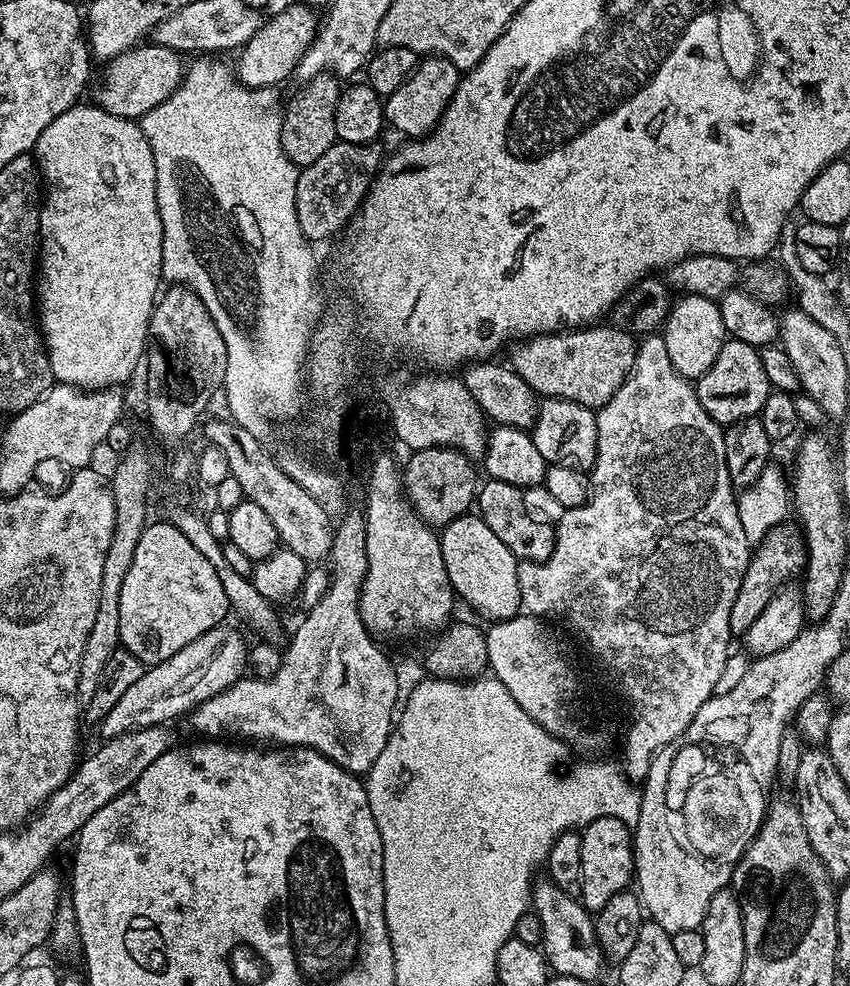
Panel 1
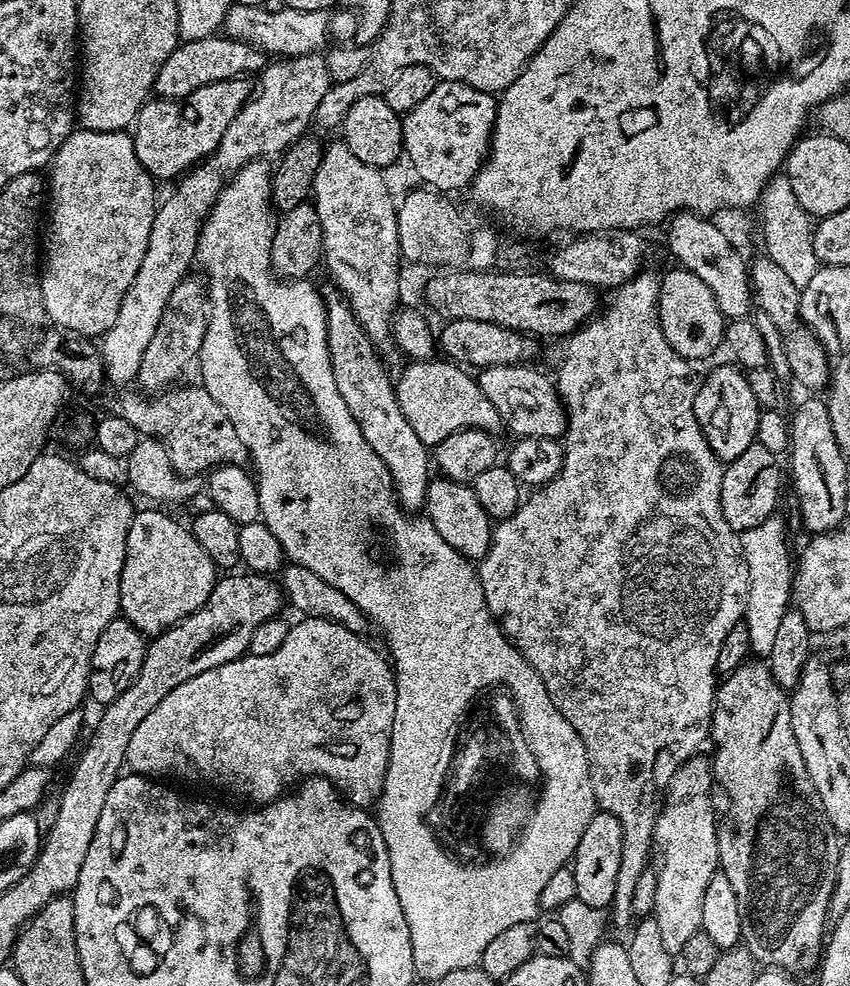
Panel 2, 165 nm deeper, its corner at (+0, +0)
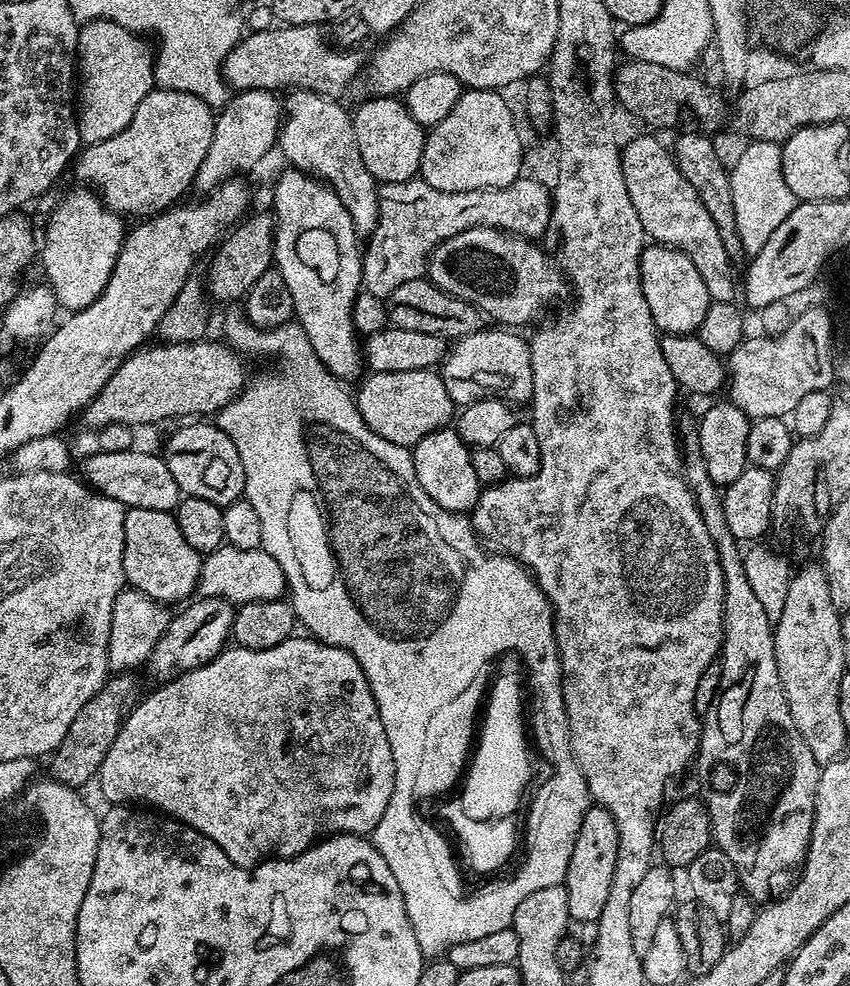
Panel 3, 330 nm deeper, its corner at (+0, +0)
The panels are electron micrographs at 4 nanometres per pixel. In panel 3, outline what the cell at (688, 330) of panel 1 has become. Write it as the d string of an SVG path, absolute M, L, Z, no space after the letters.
M649 243L640 259L640 281L642 294L646 294L646 306L650 306L650 314L661 333L689 335L702 326L710 303L708 291L706 282L702 282L702 274L698 274L686 253L664 244Z

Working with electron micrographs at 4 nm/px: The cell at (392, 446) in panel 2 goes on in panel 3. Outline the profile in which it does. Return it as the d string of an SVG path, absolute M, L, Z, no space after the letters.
M299 168L287 171L277 178L270 205L276 221L274 268L290 290L295 323L304 331L314 354L331 376L348 382L362 369L362 344L352 321L352 307L364 282L362 244L346 206L327 182Z

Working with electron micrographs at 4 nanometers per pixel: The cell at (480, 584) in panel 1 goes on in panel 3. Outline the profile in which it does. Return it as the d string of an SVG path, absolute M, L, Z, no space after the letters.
M445 426L426 434L426 438L419 440L410 451L418 486L422 486L422 490L426 490L426 494L430 494L430 498L442 506L442 510L471 513L480 497L482 485L478 482L478 474L474 474L471 451L462 442L455 427Z

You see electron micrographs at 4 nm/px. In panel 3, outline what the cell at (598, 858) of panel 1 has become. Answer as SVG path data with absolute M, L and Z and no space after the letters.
M589 806L586 818L578 830L578 842L574 842L574 854L570 854L570 866L563 885L566 890L566 902L570 906L570 917L580 924L595 925L596 920L606 907L606 897L610 895L610 878L614 878L614 862L618 862L618 826L605 808Z

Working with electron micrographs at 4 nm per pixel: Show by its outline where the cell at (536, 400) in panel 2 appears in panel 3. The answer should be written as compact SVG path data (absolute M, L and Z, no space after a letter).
M500 326L490 328L459 337L439 365L440 377L453 405L463 406L489 399L488 384L504 384L503 399L513 405L527 405L532 399L534 374L530 366L529 341L516 333L519 331L505 330Z

